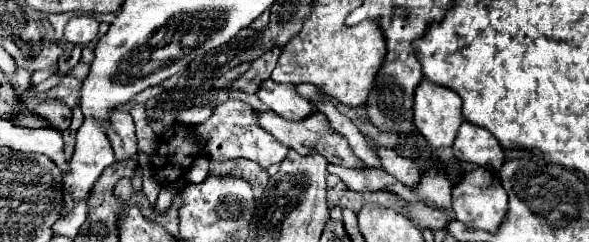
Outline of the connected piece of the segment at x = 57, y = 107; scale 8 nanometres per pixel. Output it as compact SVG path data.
M48 99L36 105L36 111L50 121L52 127L56 129L68 129L70 127L70 119L72 119L72 111L58 99Z

